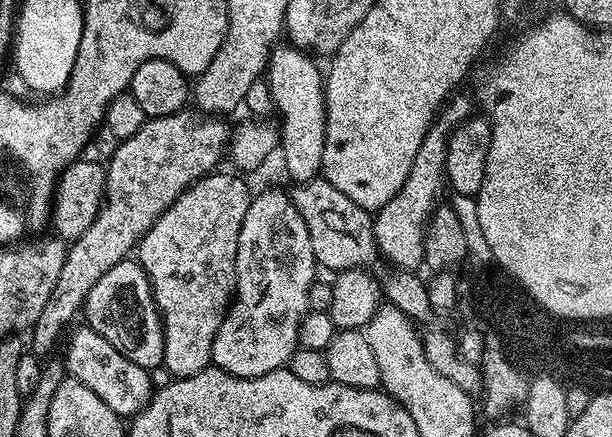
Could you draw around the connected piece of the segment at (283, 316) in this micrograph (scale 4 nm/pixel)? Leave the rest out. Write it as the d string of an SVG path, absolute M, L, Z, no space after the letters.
M285 189L261 191L258 195L256 192L249 200L247 217L243 217L243 229L239 233L239 249L235 257L237 286L233 302L219 325L219 333L215 333L212 366L244 379L263 377L263 373L282 370L299 346L299 325L310 311L308 290L314 283L317 265L307 226L290 199L290 192Z

